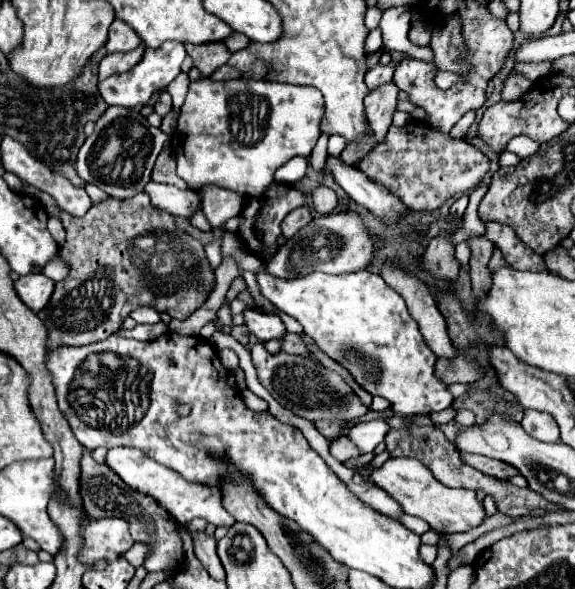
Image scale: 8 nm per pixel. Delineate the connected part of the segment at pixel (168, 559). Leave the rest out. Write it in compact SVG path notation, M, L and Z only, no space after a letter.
M86 450L82 456L82 478L80 478L80 494L84 502L84 510L94 520L102 518L124 518L130 524L130 534L134 542L148 546L148 556L144 560L144 568L148 572L160 570L182 570L186 566L184 546L178 534L178 522L156 504L150 496L144 496L130 486L126 486L106 464L96 464L92 454Z

